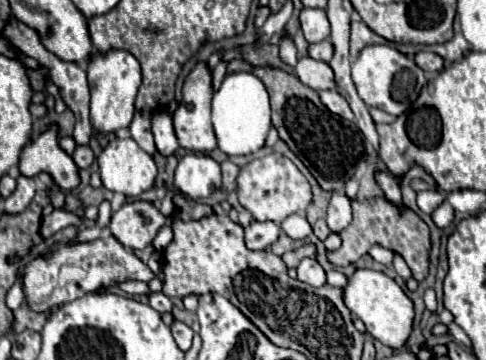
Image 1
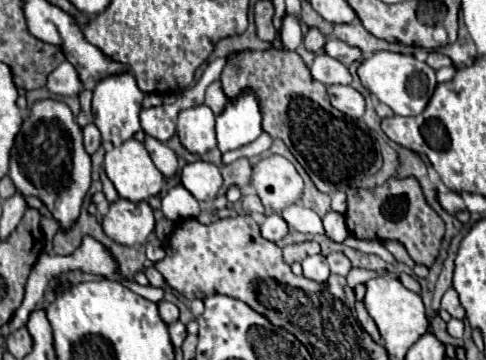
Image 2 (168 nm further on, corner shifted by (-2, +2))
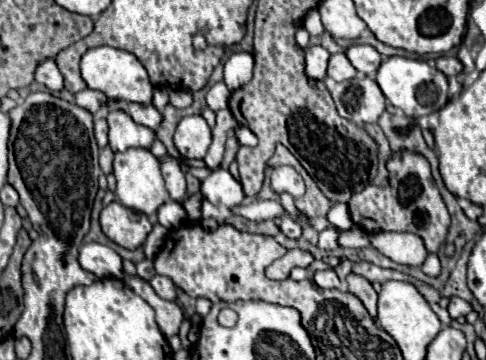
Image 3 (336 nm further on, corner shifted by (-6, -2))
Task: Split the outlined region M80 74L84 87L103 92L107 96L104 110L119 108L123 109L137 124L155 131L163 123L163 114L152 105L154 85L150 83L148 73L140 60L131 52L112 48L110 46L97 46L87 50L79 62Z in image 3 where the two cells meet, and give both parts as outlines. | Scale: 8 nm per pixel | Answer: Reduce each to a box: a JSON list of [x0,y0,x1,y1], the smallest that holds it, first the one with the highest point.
[[79,46,154,105],[104,100,163,131]]

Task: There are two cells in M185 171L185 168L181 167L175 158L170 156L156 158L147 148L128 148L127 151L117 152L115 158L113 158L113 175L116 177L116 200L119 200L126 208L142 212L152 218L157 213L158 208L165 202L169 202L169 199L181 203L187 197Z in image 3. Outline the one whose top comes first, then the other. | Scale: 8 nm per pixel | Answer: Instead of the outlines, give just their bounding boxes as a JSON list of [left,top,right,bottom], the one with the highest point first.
[[113,148,170,218],[158,156,187,203]]

